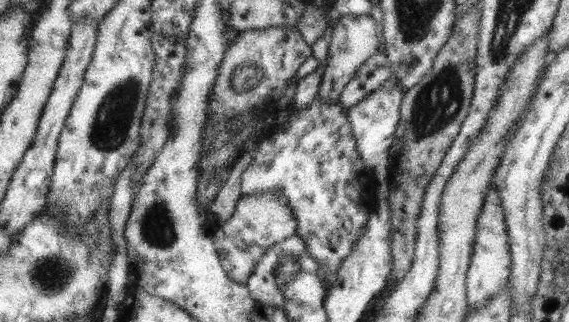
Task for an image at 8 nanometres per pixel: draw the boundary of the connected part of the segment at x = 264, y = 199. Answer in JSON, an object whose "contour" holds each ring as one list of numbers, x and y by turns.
{"contour":[[281,191,241,195,228,220,214,231,215,248,226,275,232,282,246,284,247,279,269,247,295,234,297,221]]}

